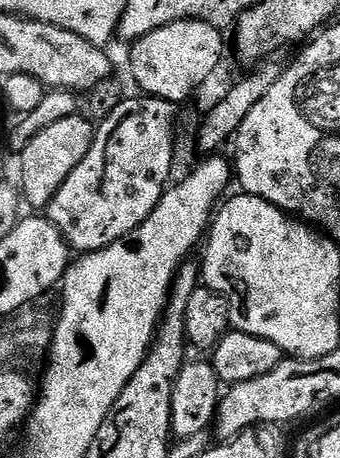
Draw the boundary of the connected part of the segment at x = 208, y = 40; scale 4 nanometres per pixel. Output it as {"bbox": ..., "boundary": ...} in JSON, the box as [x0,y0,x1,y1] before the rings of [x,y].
{"bbox":[130,20,223,102],"boundary":[[[178,20],[161,30],[148,32],[142,39],[130,45],[131,72],[139,83],[138,91],[148,97],[172,102],[189,99],[218,70],[219,59],[223,56],[223,36],[220,29],[206,24],[204,20]]]}

